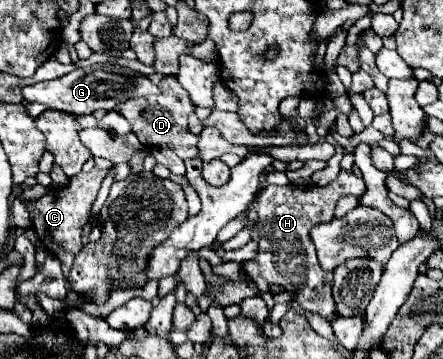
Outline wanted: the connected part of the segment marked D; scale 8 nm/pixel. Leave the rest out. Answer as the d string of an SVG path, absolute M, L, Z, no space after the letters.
M174 74L164 76L158 82L158 88L160 88L160 94L156 96L154 104L150 104L150 100L146 100L146 98L130 98L126 102L120 102L116 106L116 112L120 112L132 124L132 132L138 136L138 140L144 146L150 146L150 148L168 146L182 160L196 158L198 156L196 144L198 144L200 136L192 134L188 130L188 116L194 114L194 110L196 110L194 102L188 98L188 92L180 86L180 82L176 80Z

